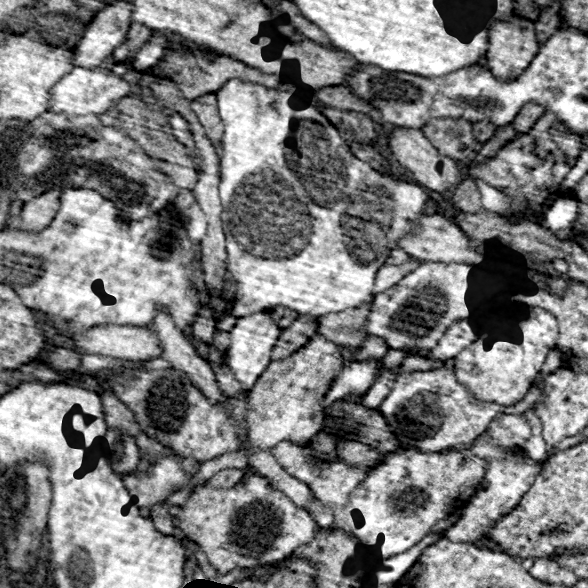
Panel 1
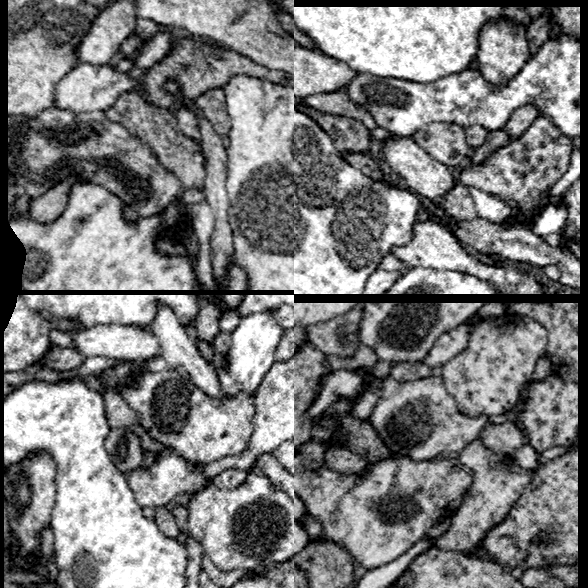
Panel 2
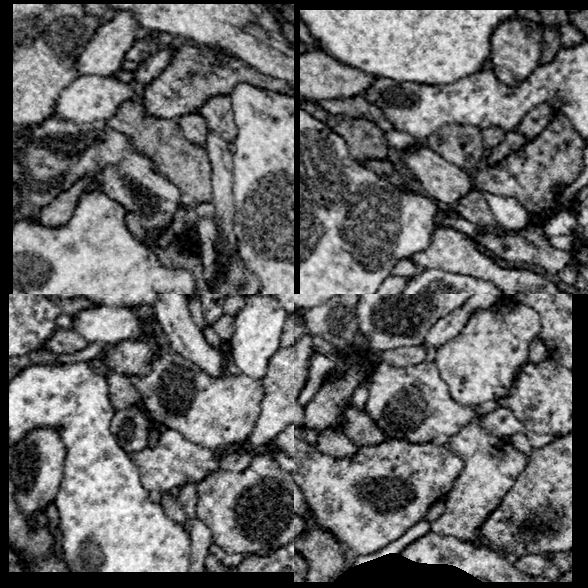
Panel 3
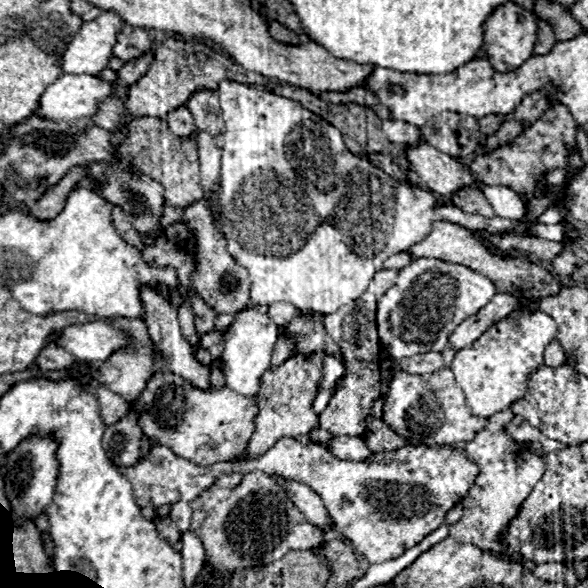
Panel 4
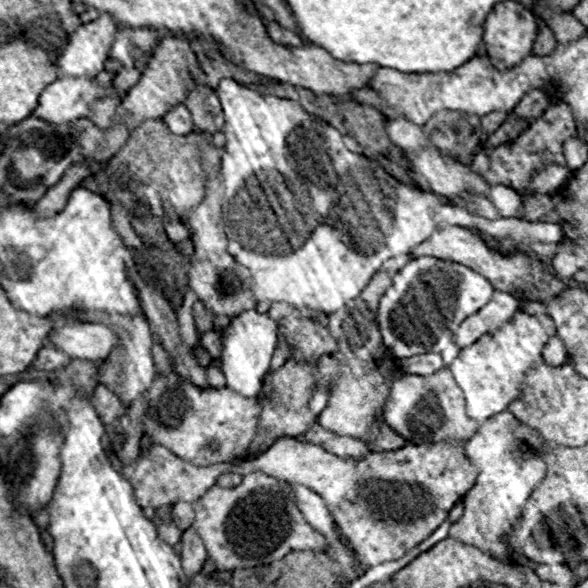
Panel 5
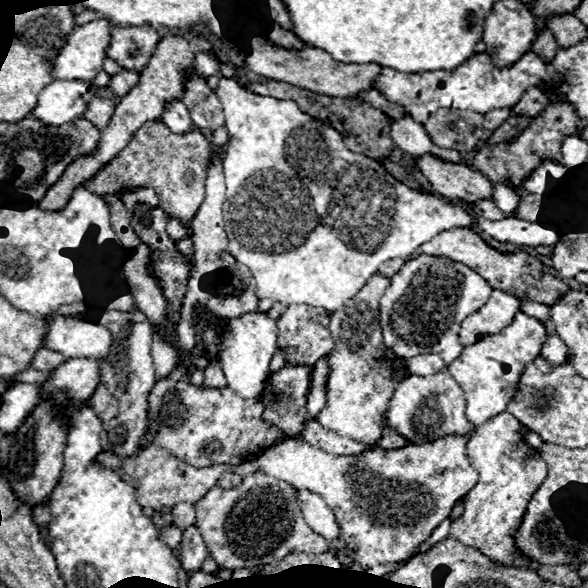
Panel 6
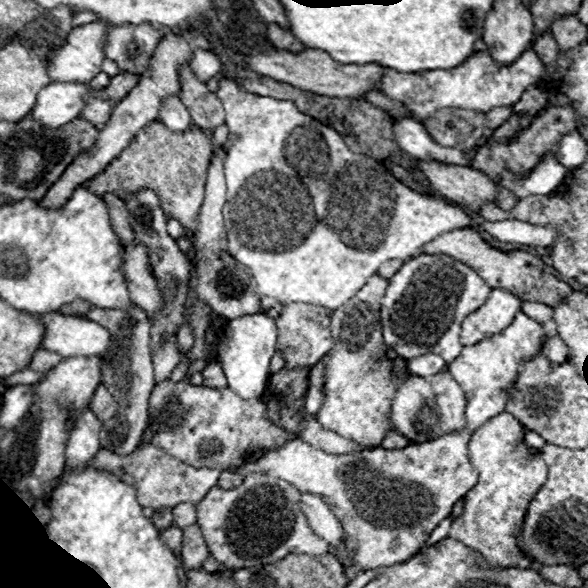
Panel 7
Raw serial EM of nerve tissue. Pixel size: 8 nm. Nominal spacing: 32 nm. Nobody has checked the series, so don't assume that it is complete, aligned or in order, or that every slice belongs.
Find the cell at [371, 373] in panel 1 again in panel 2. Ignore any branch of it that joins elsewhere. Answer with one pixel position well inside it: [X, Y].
[344, 385]

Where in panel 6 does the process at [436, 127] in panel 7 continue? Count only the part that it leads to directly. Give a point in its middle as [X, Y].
[461, 131]

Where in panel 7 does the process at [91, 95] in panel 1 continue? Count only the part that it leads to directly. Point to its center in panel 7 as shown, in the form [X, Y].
[58, 105]

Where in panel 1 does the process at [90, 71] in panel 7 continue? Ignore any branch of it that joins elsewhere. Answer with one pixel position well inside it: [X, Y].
[108, 30]

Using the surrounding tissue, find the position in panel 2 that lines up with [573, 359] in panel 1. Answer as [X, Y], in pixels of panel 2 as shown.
[562, 368]

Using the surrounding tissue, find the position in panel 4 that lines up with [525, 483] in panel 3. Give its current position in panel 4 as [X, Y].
[542, 489]

